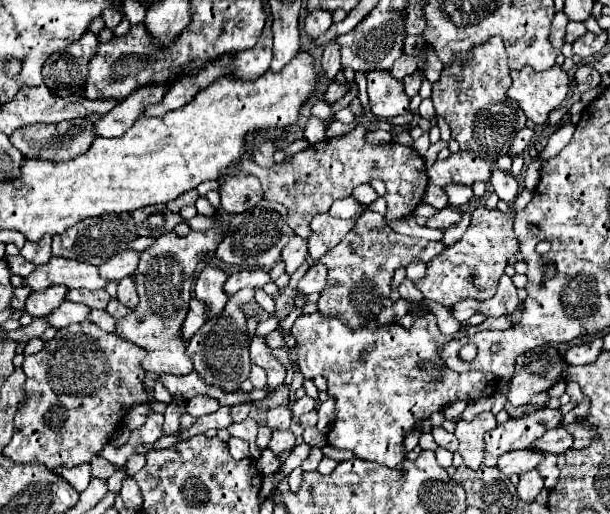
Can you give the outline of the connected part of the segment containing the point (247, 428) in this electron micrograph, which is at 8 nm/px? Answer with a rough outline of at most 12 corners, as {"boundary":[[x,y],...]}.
{"boundary":[[253,419],[227,427],[231,437],[245,439],[252,459],[261,457],[256,445],[257,423]]}

